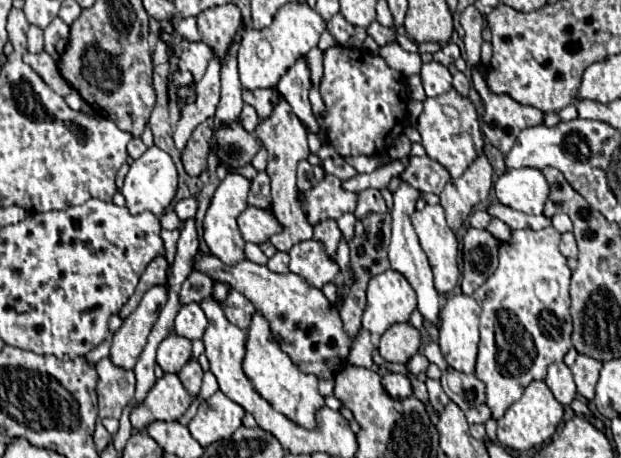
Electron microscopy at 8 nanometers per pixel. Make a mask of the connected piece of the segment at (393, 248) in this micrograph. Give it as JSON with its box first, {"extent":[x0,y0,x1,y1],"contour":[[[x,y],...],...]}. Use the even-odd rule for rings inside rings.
{"extent":[389,183,441,325],"contour":[[[401,183],[401,187],[393,193],[395,207],[391,211],[391,215],[393,215],[393,235],[391,235],[391,245],[389,245],[389,261],[391,261],[391,269],[397,269],[399,273],[403,273],[405,279],[415,289],[415,293],[417,293],[417,309],[421,311],[423,319],[427,323],[431,323],[431,325],[437,325],[439,323],[439,309],[441,309],[439,307],[439,293],[433,287],[433,273],[431,273],[427,257],[425,257],[425,253],[423,253],[423,249],[419,245],[417,233],[411,227],[411,215],[415,211],[417,197],[419,197],[419,191],[413,189],[411,185],[405,185],[405,183]]]}

